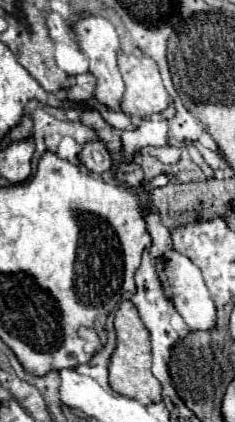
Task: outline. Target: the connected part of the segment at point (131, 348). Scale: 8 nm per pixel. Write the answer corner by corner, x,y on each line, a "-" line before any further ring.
122,301
116,317
114,317
114,327
116,327
116,351
112,353
110,359
110,387
126,397
132,397
144,405
154,405
162,401
162,385
160,381
152,375
150,371
150,361
152,361
152,353
150,353
150,335
148,329
144,327
138,309
132,301

